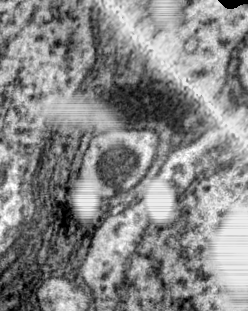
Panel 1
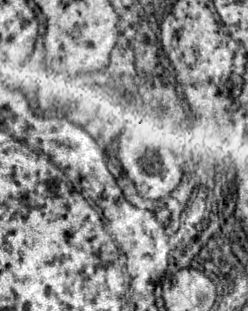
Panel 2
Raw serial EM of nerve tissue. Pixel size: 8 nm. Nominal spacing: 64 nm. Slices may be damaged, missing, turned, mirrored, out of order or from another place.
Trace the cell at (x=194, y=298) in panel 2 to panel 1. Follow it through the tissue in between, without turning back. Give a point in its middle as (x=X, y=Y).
(x=58, y=288)

